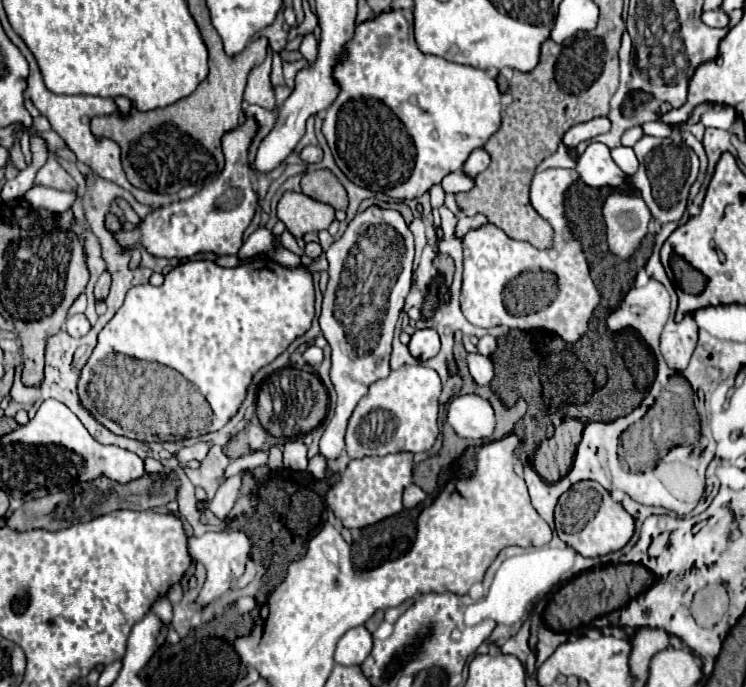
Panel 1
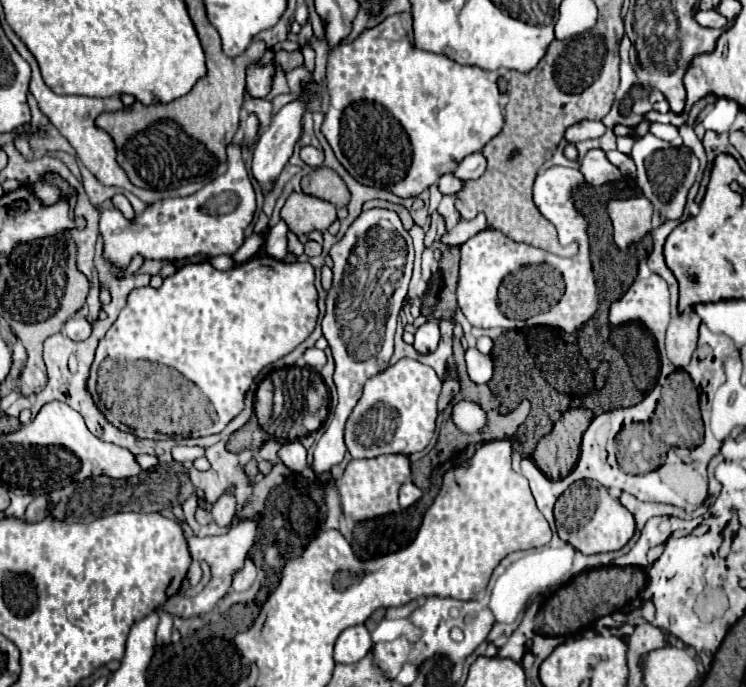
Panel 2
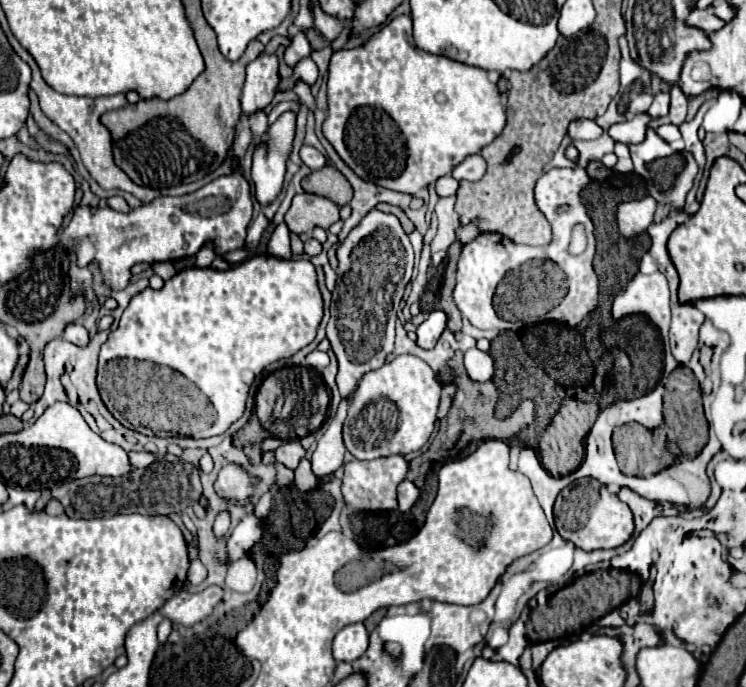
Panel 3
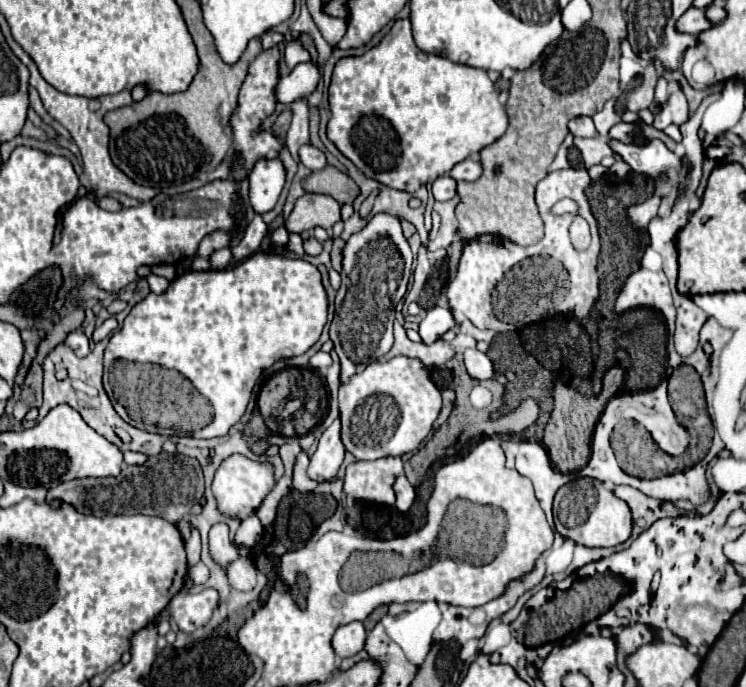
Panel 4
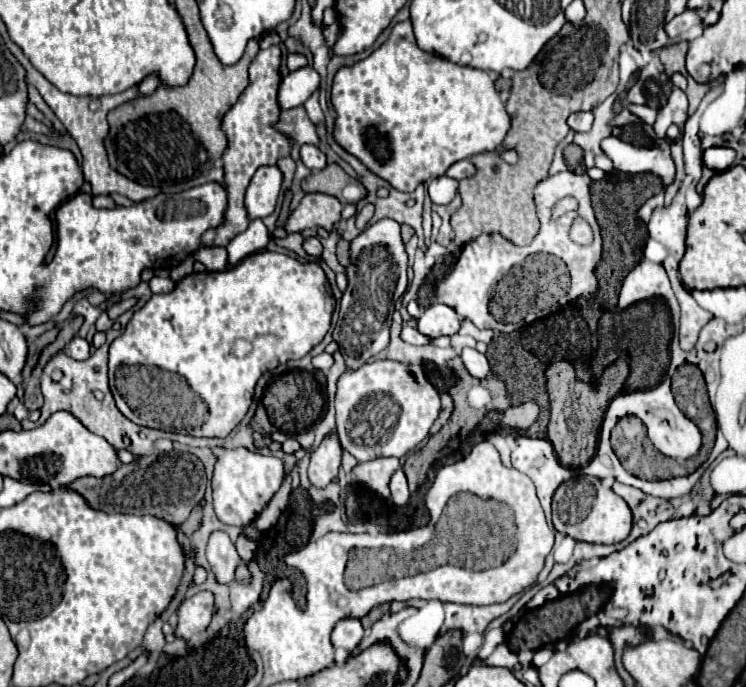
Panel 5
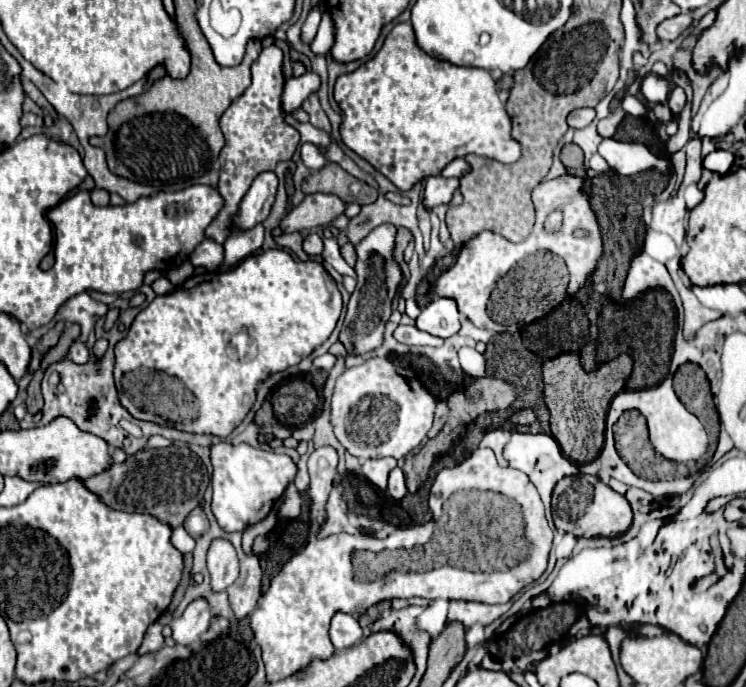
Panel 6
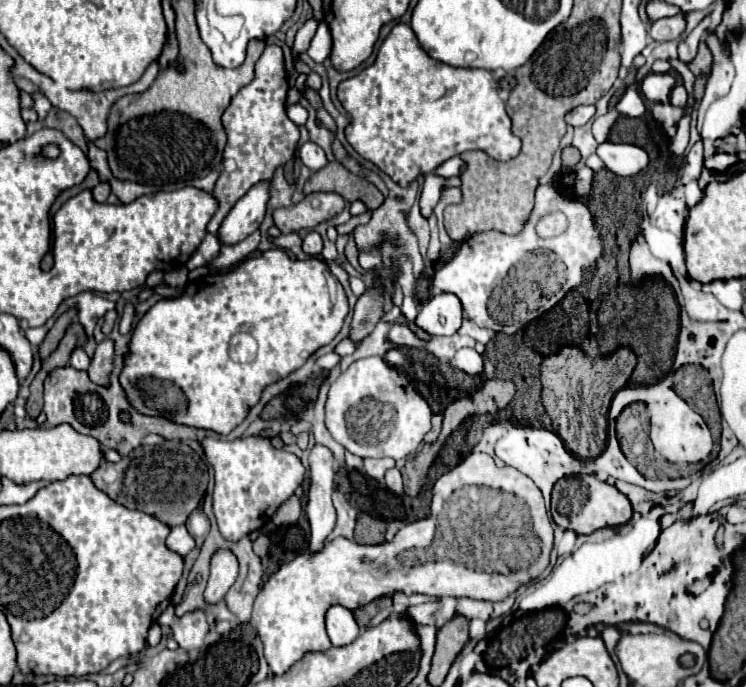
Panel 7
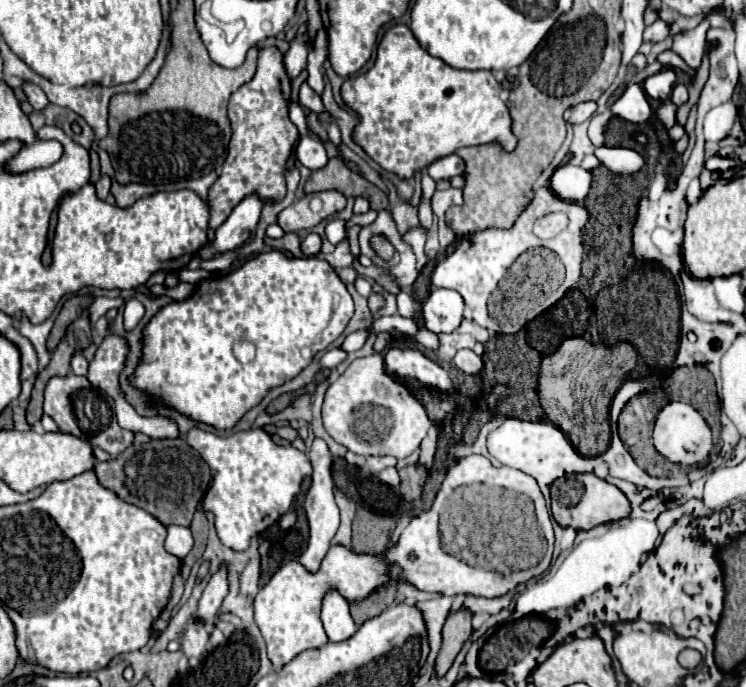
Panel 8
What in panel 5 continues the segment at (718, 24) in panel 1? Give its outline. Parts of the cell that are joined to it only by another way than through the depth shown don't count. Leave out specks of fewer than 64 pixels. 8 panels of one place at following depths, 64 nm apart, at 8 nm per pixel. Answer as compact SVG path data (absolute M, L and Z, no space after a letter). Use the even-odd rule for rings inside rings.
M686 10L680 16L672 18L668 24L664 24L664 30L668 32L668 38L678 38L680 34L688 32L692 26L702 26L702 18L694 10Z

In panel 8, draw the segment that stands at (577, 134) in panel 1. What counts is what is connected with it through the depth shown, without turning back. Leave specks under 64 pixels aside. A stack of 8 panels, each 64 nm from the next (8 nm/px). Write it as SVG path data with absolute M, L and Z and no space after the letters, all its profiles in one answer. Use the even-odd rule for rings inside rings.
M592 100L580 102L580 104L576 104L564 112L564 120L570 124L580 124L580 122L588 120L594 112L596 112L596 102L592 102Z

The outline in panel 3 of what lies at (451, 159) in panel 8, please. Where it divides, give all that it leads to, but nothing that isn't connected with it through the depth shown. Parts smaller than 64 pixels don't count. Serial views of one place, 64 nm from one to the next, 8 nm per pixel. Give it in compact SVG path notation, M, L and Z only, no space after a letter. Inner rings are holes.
M472 154L468 158L464 158L454 170L452 176L456 180L480 180L486 172L486 162L480 154Z

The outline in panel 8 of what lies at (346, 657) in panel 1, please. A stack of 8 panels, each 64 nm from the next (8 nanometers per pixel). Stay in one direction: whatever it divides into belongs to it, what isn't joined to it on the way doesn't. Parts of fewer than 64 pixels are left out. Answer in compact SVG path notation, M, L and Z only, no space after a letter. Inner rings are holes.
M328 590L322 600L322 624L330 642L342 642L356 632L348 612L348 600L338 590Z

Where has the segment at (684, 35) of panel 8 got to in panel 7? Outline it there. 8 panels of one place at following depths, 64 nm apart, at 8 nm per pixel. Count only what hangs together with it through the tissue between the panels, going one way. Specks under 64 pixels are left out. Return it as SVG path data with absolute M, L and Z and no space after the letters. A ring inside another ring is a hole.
M708 15L678 44L678 58L682 62L692 62L696 58L698 44L702 40L702 36L709 30L710 23L711 18Z

